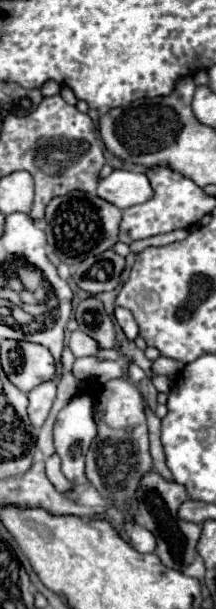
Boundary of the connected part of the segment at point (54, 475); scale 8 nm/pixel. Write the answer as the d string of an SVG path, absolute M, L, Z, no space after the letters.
M53 454L51 458L47 458L47 478L51 480L51 484L61 492L61 494L67 494L71 490L75 490L75 484L69 482L63 472L61 472L61 462L59 462L59 456Z

